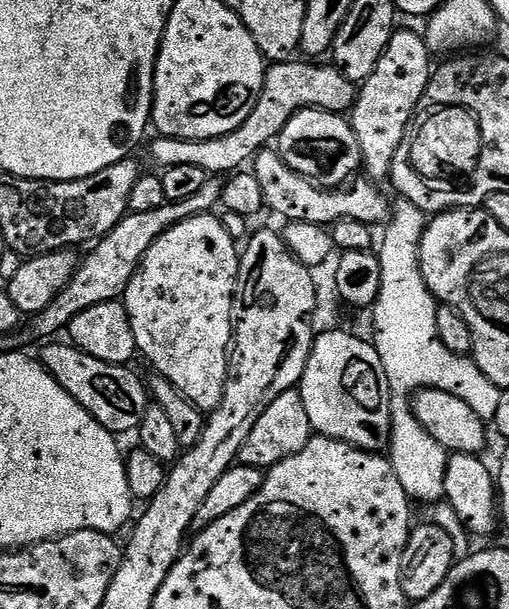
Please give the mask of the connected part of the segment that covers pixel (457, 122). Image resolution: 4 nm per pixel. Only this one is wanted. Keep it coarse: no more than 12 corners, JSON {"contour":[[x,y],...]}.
{"contour":[[437,107],[411,139],[411,164],[431,182],[471,179],[479,117]]}

